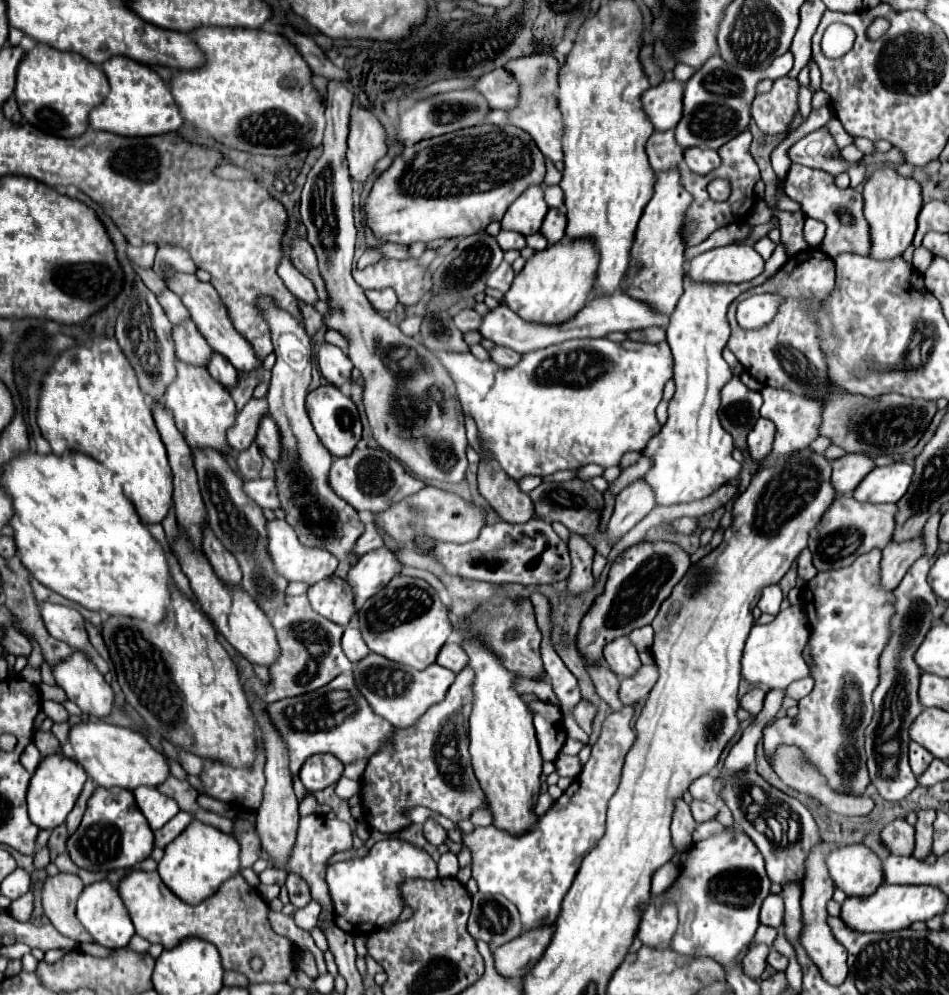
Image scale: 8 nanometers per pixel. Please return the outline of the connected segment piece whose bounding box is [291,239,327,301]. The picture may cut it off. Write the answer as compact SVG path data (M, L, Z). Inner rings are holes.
M295 239L293 245L291 245L291 255L293 255L293 265L295 265L307 279L313 281L319 299L321 299L321 301L327 301L327 289L325 289L323 277L321 277L319 267L317 267L317 257L315 257L313 247L307 243L307 239Z

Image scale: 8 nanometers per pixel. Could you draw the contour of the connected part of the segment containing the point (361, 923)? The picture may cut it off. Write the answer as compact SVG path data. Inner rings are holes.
M387 837L379 843L375 843L367 857L363 859L351 859L343 863L333 863L327 867L327 885L331 891L331 899L335 905L335 923L343 931L351 935L367 935L371 931L381 929L383 925L391 925L399 919L403 911L403 897L401 897L401 885L407 879L437 879L437 863L419 847L409 845L407 841L401 841L397 837Z

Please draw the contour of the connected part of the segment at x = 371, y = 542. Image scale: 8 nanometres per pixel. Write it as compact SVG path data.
M371 527L371 529L367 529L367 531L361 535L361 539L357 541L355 553L357 553L357 555L363 555L363 553L369 553L369 551L379 549L379 547L383 547L383 545L385 545L385 543L383 543L383 531L379 531L377 527Z

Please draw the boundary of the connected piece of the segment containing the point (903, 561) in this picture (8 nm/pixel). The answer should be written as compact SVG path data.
M923 533L915 539L903 541L903 543L889 543L883 549L883 561L881 561L881 583L887 589L895 589L903 575L907 573L907 569L911 567L911 563L915 563L915 559L919 559L925 553L925 541L923 541Z

